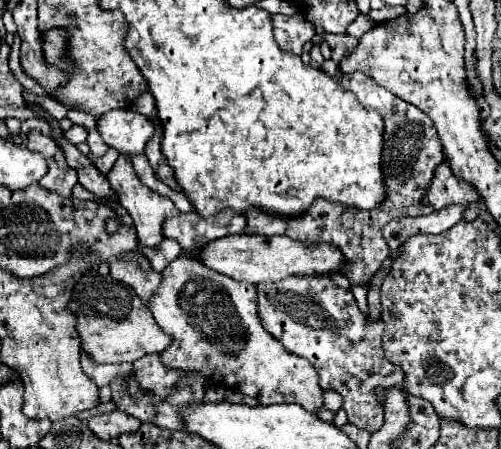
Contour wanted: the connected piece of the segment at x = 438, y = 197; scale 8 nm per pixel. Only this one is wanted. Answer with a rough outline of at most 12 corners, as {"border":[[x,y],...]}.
{"border":[[437,166],[423,204],[443,210],[479,202],[475,188]]}

